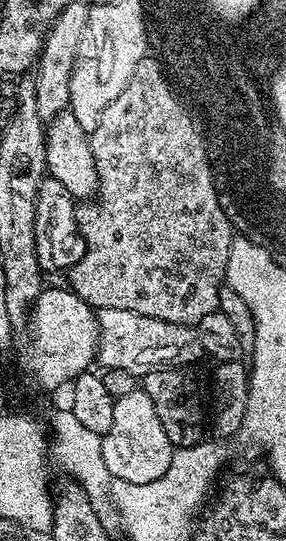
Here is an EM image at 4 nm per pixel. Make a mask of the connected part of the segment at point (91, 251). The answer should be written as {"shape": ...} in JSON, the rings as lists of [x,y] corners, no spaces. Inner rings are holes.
{"shape":[[[151,54],[144,56],[141,62],[137,62],[137,70],[133,74],[133,78],[129,78],[129,86],[125,86],[125,90],[121,90],[121,94],[117,94],[117,98],[113,98],[113,102],[109,102],[109,106],[105,106],[105,114],[101,114],[101,122],[97,122],[97,130],[89,133],[91,149],[93,150],[93,162],[95,163],[97,178],[99,179],[99,190],[93,202],[80,203],[77,208],[76,222],[79,223],[79,234],[82,236],[87,249],[81,260],[69,269],[69,276],[71,276],[69,287],[72,292],[77,294],[77,298],[81,298],[90,308],[96,310],[100,308],[108,308],[109,310],[133,310],[133,314],[145,314],[145,318],[157,318],[161,322],[169,322],[170,324],[190,324],[197,326],[201,322],[201,318],[205,318],[205,314],[213,314],[219,307],[219,292],[225,287],[231,243],[236,240],[237,236],[234,231],[227,227],[228,219],[223,220],[223,212],[219,212],[219,204],[215,204],[215,192],[211,192],[211,176],[207,176],[207,160],[203,160],[203,144],[199,144],[199,136],[195,136],[195,128],[191,128],[191,120],[187,120],[187,116],[183,116],[183,108],[179,108],[179,105],[183,101],[174,92],[168,91],[168,85],[164,85],[164,83],[159,81],[158,65],[158,61]]]}

